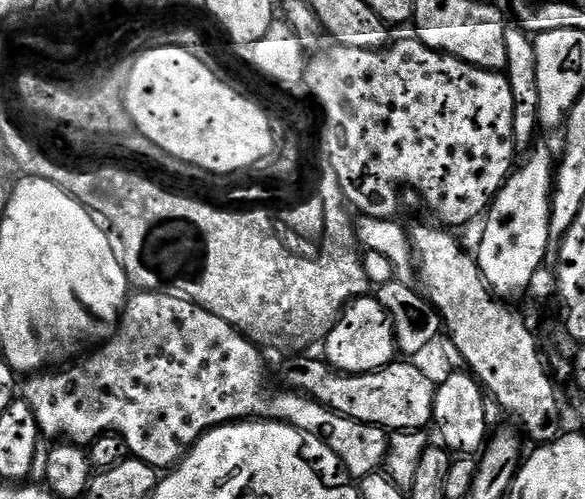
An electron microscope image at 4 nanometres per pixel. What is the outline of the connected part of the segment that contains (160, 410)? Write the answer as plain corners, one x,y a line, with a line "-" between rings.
143,290
128,297
115,333
94,351
96,354
92,358
84,357
79,360
84,362
71,364
76,366
68,365
54,372
39,372
28,377
25,400
33,408
33,416
37,416
44,439
66,440
86,447
102,434
114,432
127,441
127,449
134,457
154,466
159,472
177,465
207,430
240,420
288,422
290,426
303,431
304,435
320,434
327,441
328,448
339,454
344,468
355,480
376,473
386,463
391,439
382,426
344,418
315,398
293,390
279,388
279,391
267,390
263,394
267,366
258,349
260,347
240,330
233,328
233,324
221,320
221,316
201,308
188,298

